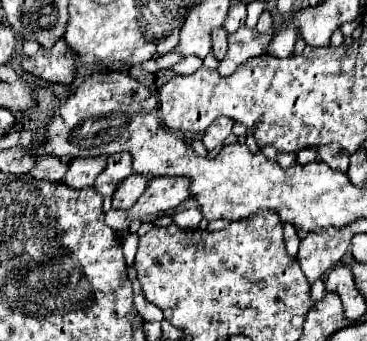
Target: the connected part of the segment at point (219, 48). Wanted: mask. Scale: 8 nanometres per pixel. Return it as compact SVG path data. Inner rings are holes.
M215 29L211 33L211 39L213 39L213 55L221 61L225 59L225 51L227 51L227 31L225 29Z

